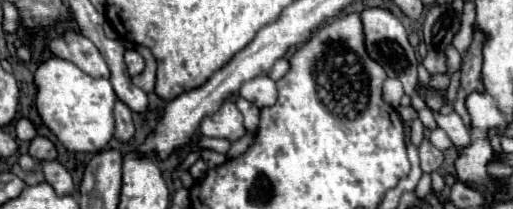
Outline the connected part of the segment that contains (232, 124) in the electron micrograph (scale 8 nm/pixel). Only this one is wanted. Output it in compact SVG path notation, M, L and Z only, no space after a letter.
M227 101L215 115L203 119L201 133L205 137L221 137L233 143L241 139L247 133L247 129L243 125L243 115L237 109L237 105L233 101Z

